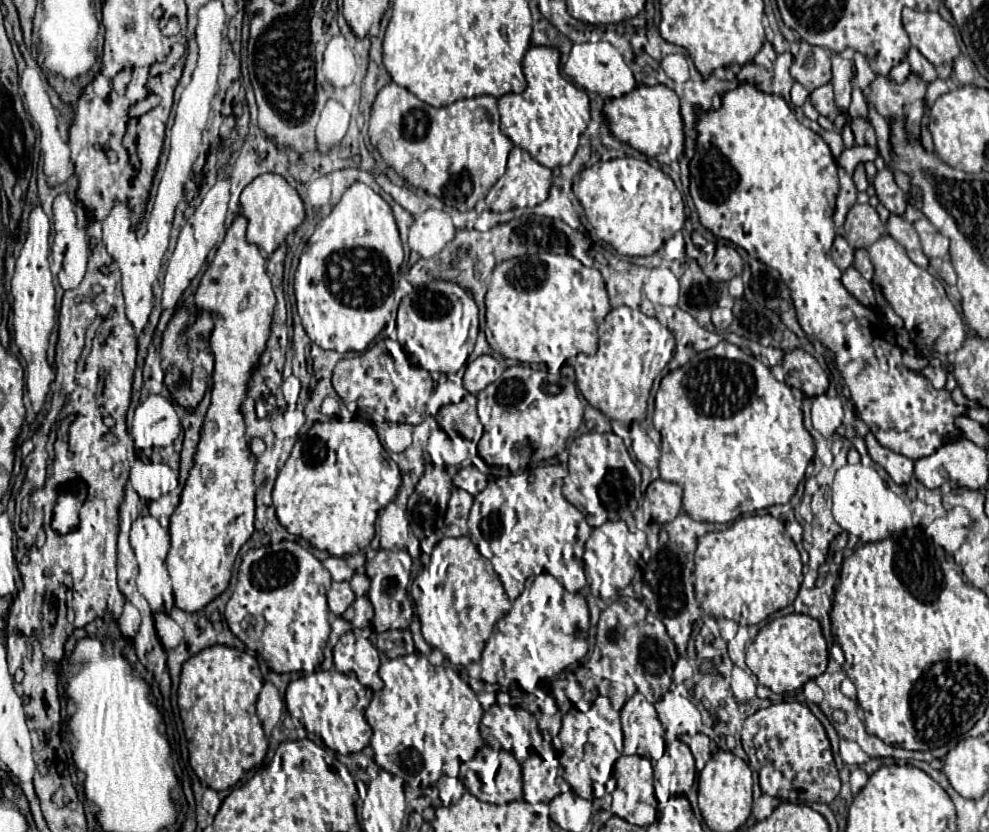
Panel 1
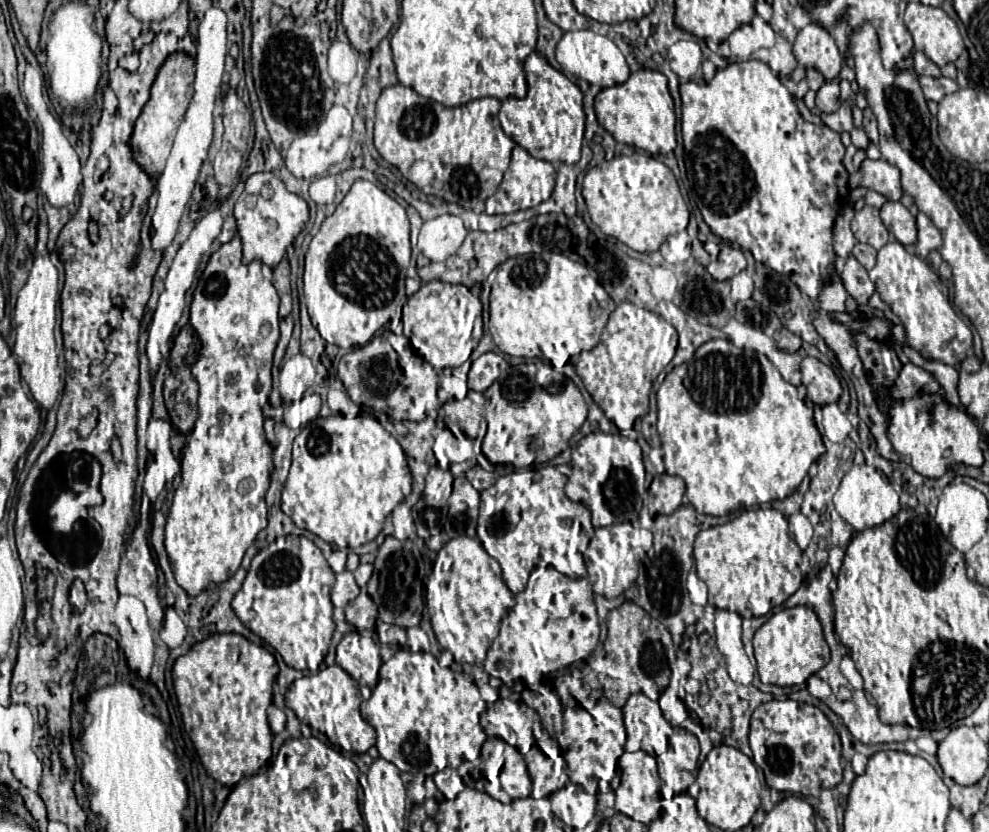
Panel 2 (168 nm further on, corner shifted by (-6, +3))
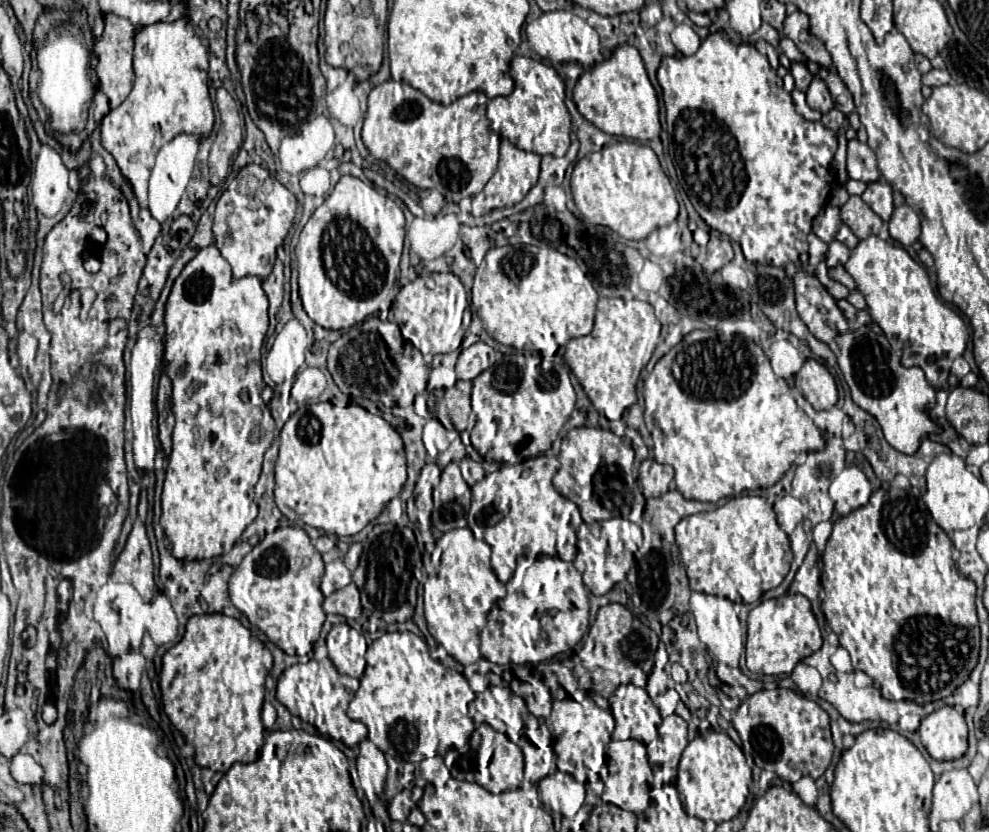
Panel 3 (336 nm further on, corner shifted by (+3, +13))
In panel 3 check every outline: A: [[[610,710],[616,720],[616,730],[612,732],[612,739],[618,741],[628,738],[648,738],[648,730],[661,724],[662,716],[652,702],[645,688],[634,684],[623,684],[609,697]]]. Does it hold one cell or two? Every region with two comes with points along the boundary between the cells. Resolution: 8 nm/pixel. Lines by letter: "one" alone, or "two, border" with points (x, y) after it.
A: one

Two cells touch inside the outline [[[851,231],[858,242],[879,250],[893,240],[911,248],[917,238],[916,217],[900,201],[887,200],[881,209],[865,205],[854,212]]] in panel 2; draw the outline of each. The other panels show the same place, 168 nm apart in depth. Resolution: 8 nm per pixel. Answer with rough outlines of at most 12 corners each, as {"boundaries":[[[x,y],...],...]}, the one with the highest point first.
{"boundaries":[[[887,200],[880,217],[893,240],[911,248],[916,217],[900,201]],[[880,209],[854,212],[851,231],[858,242],[879,250],[891,241]]]}

